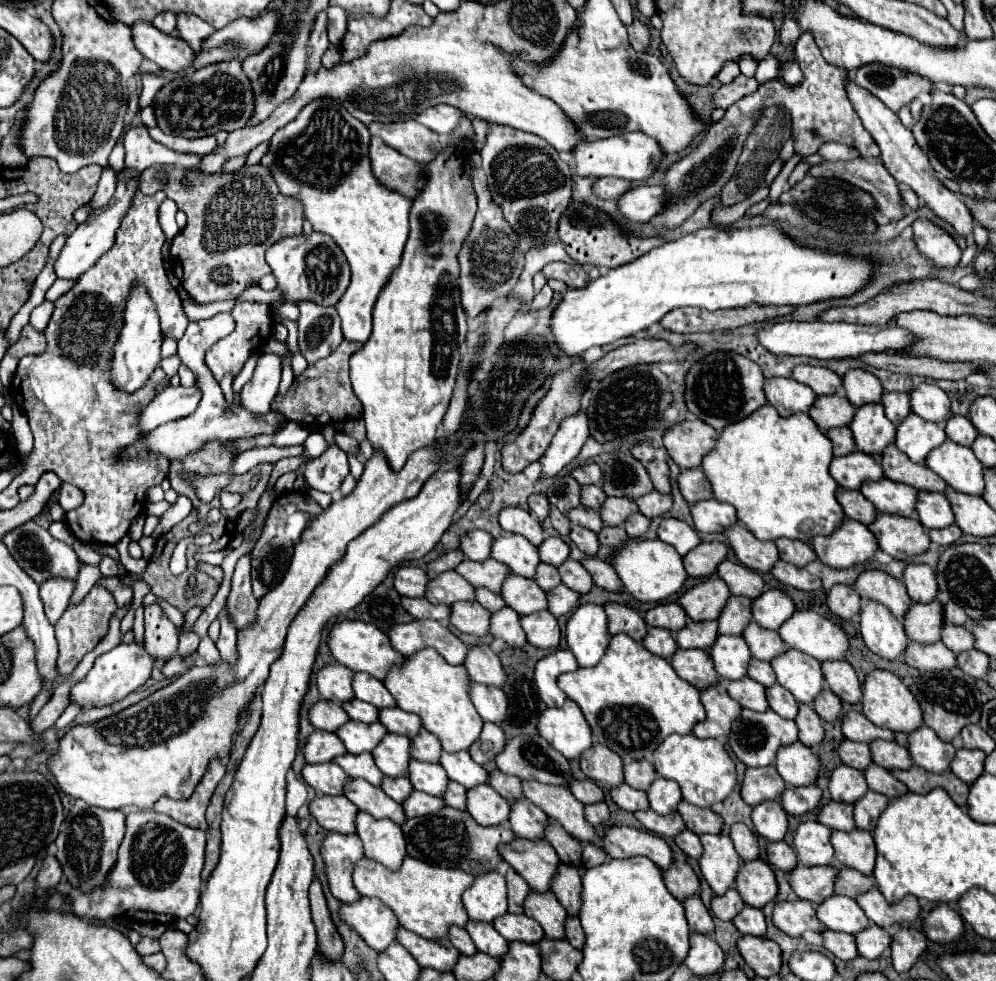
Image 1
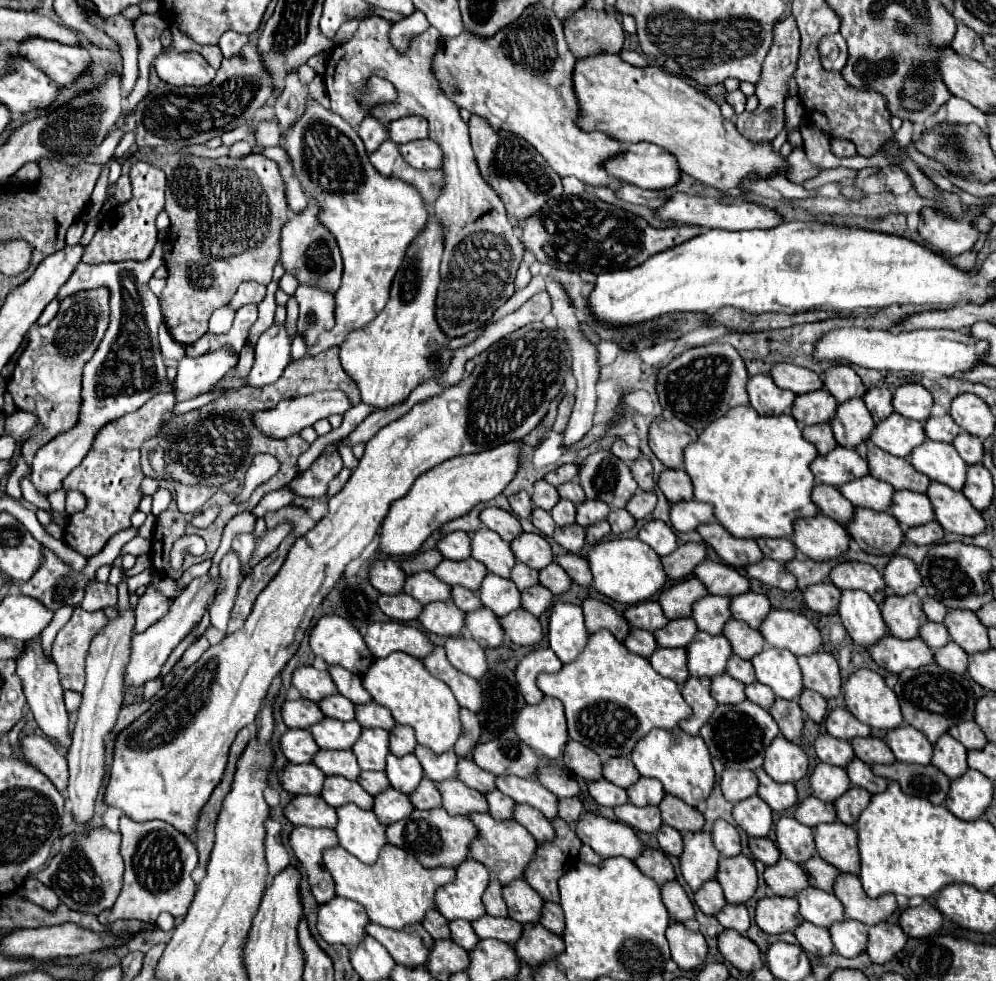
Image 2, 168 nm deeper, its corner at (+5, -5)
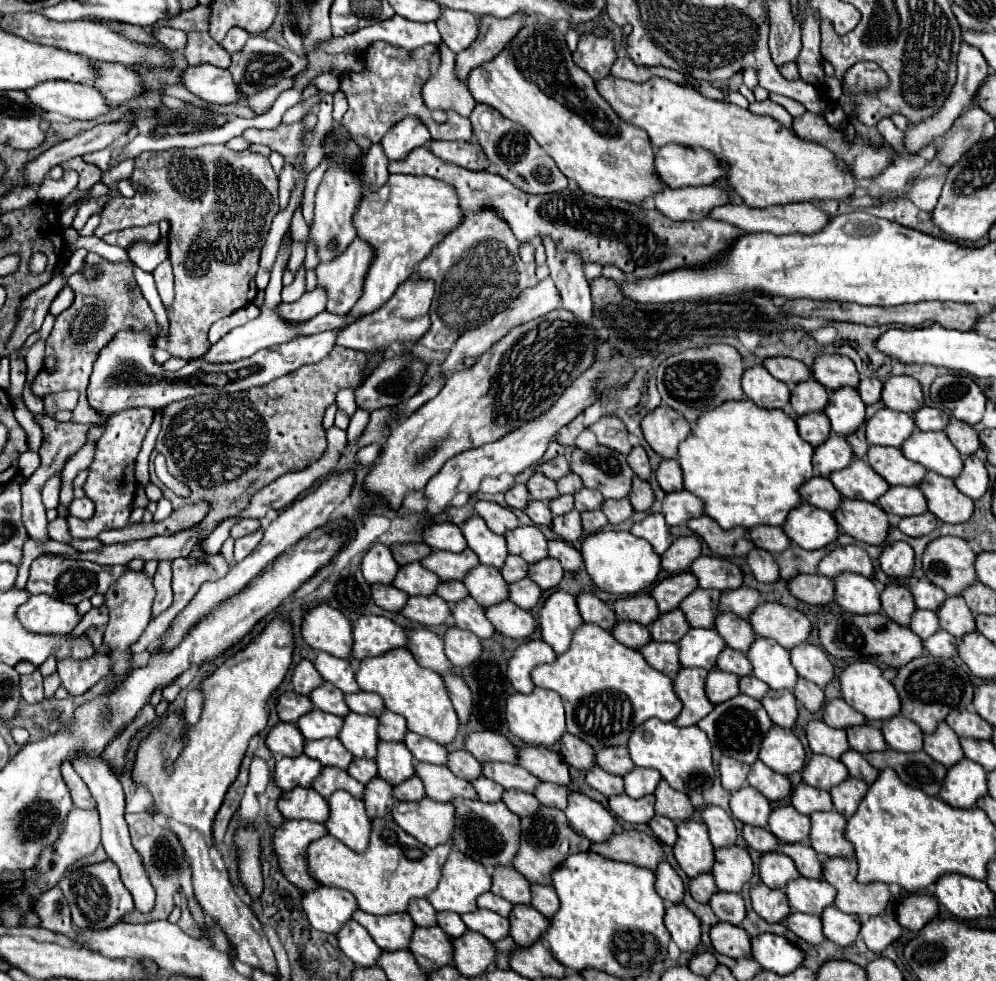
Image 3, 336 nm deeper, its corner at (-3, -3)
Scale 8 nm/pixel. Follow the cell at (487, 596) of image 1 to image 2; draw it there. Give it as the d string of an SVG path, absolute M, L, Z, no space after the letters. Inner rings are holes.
M458 585L452 587L452 601L454 601L460 609L464 609L466 613L472 611L472 609L484 607L482 601L480 601L480 597L478 597L478 593L474 593L474 591L470 591L470 589L464 589L464 587L458 587Z

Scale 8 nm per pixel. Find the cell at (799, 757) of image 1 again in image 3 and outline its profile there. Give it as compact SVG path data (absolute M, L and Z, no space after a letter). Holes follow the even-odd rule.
M772 725L768 729L768 735L764 735L764 739L760 743L758 759L762 763L766 763L772 771L790 775L804 767L806 751L804 751L800 739L790 729Z

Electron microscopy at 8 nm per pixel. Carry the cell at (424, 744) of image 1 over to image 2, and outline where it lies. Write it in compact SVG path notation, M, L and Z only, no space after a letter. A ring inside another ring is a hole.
M396 725L396 729L390 731L390 751L392 751L392 755L396 755L396 757L410 755L410 753L414 753L416 745L418 745L418 741L416 741L416 735L410 727Z

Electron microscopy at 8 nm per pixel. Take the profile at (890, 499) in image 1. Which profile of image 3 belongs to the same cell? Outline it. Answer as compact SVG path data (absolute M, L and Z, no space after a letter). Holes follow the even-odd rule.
M854 457L852 463L840 471L834 471L834 475L828 475L832 485L842 493L842 497L848 499L864 499L870 503L876 503L880 495L890 487L868 467L866 461Z

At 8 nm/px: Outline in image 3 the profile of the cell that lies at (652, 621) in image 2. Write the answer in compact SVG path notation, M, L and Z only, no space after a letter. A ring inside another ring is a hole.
M638 593L632 597L616 599L614 601L614 613L618 619L642 623L646 627L648 627L648 623L652 623L660 615L656 601L648 593Z

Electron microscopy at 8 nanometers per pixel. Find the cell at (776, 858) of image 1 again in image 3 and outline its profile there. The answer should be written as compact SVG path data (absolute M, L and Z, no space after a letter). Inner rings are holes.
M744 825L742 827L742 837L746 839L748 847L760 851L760 853L768 853L768 851L776 851L778 849L778 839L762 827L752 827L752 825Z

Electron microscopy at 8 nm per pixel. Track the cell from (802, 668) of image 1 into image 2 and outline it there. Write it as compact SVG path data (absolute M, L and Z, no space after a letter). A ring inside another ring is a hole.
M766 647L762 653L752 657L752 665L758 681L768 685L776 697L794 701L804 691L798 659L788 649Z

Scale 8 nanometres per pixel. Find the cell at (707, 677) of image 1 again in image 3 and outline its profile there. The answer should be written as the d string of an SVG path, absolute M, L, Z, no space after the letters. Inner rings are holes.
M650 641L650 643L646 643L646 645L640 647L640 653L650 663L650 667L654 667L656 671L660 671L660 673L664 673L664 675L668 675L672 679L674 679L674 675L680 669L678 645L676 643Z

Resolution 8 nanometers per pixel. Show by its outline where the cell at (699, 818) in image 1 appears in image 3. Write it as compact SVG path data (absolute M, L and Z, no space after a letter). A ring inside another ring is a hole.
M664 779L658 783L654 797L656 797L656 803L654 803L656 815L664 815L672 821L684 821L694 813L694 807L690 805L688 795L672 789Z

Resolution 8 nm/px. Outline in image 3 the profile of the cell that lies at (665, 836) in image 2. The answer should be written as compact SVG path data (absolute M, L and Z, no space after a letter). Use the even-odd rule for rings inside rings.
M654 815L654 819L648 823L648 827L652 829L652 833L666 845L674 845L676 843L676 825L668 819L668 817L660 817Z

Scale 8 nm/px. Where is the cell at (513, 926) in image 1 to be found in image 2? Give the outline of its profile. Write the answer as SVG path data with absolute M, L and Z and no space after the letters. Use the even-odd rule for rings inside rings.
M484 915L482 919L472 921L472 927L480 939L498 939L498 941L514 945L520 939L524 925L518 921L512 921L510 917L502 919L502 917Z

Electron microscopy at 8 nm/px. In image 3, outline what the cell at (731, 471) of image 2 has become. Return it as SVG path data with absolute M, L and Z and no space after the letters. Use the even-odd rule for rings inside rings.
M750 399L728 401L712 411L704 411L696 421L692 433L678 447L678 463L682 467L684 489L694 493L704 503L704 515L712 517L720 527L746 527L754 525L776 525L782 527L788 511L800 505L798 487L812 479L812 453L814 447L806 443L796 429L792 417L782 409L760 409Z

